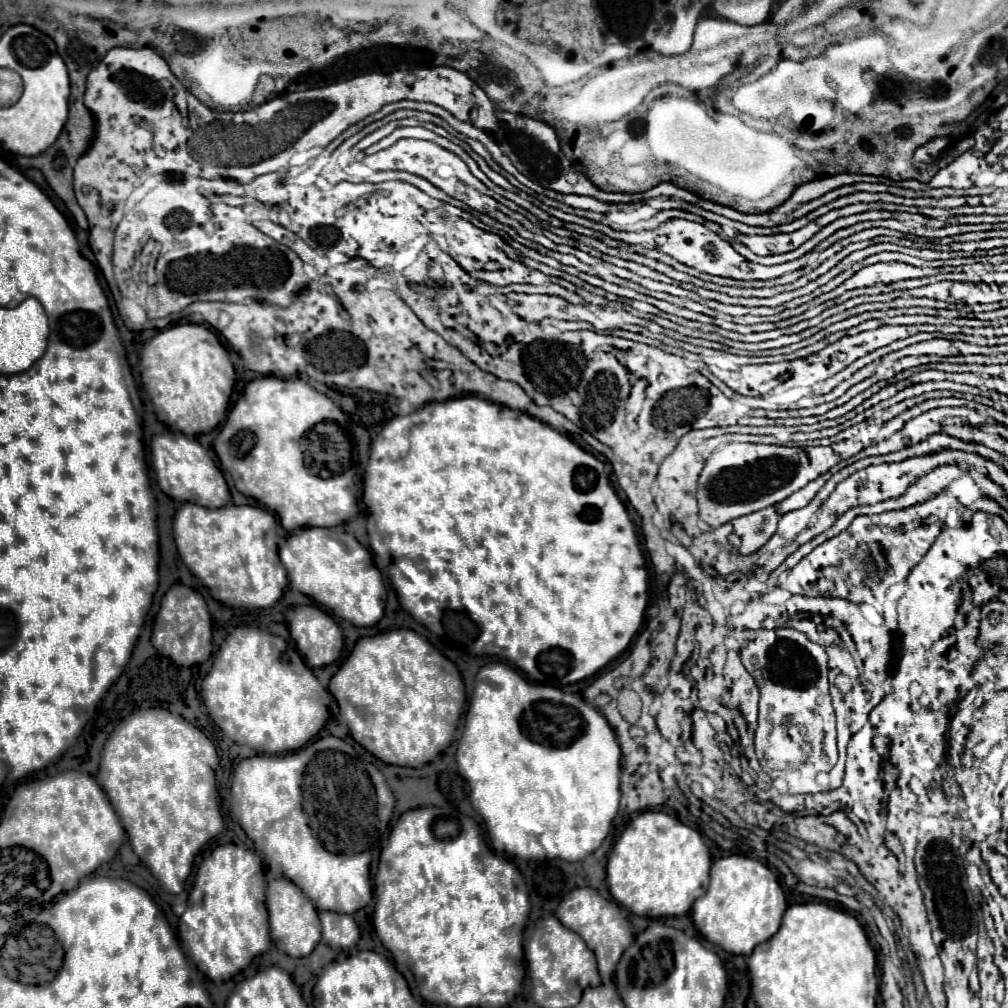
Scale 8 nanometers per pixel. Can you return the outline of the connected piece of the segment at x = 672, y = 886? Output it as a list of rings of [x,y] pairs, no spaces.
[[[642,811],[618,837],[606,867],[606,881],[612,897],[640,917],[674,917],[692,909],[692,903],[706,893],[710,873],[710,851],[696,829],[686,827],[676,817],[662,811]]]

